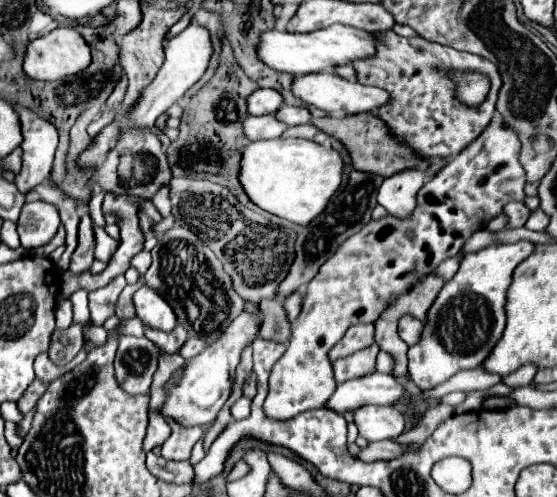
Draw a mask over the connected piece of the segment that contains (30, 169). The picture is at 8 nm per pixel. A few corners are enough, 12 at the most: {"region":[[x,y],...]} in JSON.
{"region":[[20,109],[22,171],[16,185],[32,191],[50,177],[58,131]]}

